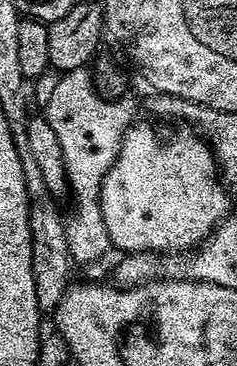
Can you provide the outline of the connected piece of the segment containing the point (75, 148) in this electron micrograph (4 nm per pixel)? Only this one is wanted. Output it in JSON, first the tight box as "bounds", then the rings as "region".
{"bounds":[42,68,136,265],"region":[[[91,68],[75,69],[57,80],[50,99],[42,107],[42,115],[50,123],[54,136],[62,146],[66,159],[66,175],[71,193],[72,214],[67,214],[68,250],[71,260],[88,265],[110,249],[106,223],[102,219],[100,192],[102,183],[120,150],[128,126],[133,124],[136,101],[125,95],[108,96],[98,88]]]}

